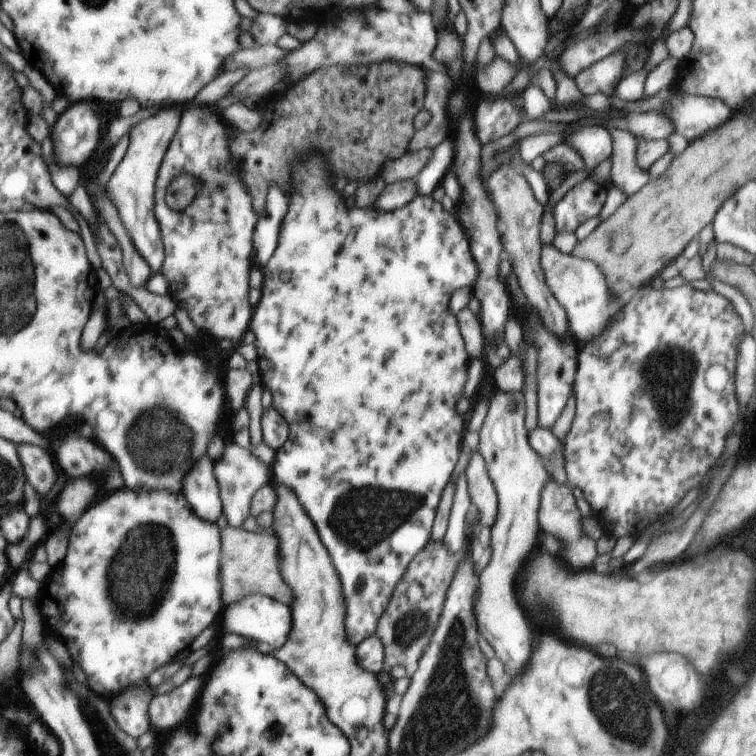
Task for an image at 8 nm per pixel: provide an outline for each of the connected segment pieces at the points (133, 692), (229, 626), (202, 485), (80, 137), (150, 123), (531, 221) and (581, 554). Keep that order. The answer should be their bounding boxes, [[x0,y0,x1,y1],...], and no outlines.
[[112,682,154,738],[222,595,294,650],[184,456,225,524],[50,100,102,166],[110,106,184,273],[486,162,568,336],[538,480,597,570]]

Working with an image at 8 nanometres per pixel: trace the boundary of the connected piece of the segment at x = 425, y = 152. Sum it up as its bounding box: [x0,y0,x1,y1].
[381,146,432,183]

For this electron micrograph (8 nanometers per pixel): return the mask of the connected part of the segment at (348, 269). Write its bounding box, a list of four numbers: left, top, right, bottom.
[252,154,481,647]

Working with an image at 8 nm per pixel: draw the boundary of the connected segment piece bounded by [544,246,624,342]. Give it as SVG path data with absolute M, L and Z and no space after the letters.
M544 246L544 274L548 274L548 286L556 290L556 298L560 298L564 306L568 306L568 318L572 318L572 332L580 342L600 338L608 320L624 304L622 300L610 300L606 278L592 260L572 258L556 250L554 246Z

